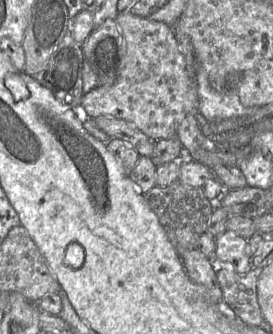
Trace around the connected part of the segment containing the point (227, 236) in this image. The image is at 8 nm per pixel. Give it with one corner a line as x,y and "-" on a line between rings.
225,231
216,238
213,260
218,265
231,264
240,274
245,274
253,268
248,240
232,231

